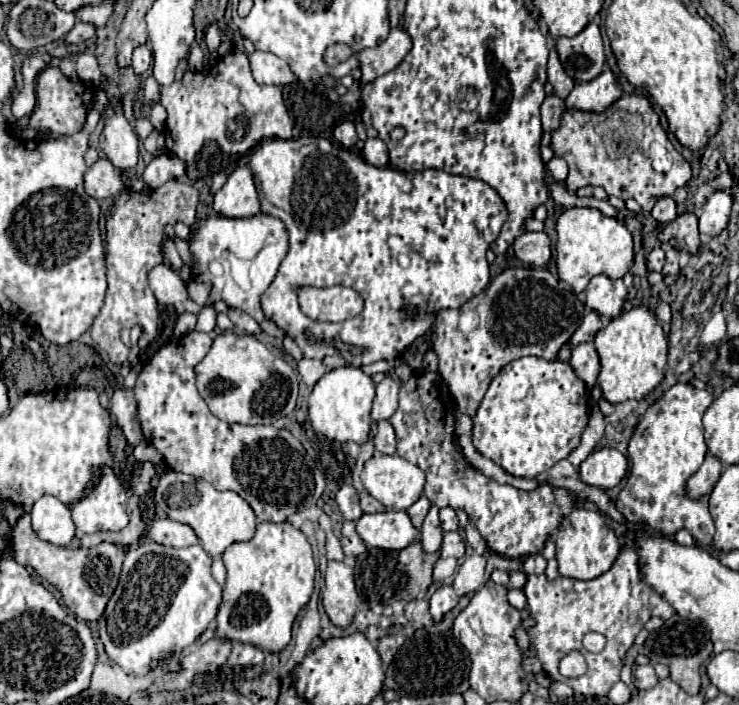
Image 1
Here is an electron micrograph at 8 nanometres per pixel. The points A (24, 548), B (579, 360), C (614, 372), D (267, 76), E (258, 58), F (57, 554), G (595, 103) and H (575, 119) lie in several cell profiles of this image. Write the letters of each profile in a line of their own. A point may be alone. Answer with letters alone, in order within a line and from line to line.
A F
B
C
D E
G
H

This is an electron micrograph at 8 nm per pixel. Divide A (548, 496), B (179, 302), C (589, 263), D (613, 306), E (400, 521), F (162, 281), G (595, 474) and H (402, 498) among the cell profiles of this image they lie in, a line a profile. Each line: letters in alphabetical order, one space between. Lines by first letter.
A
B F
C
D
E
G
H

